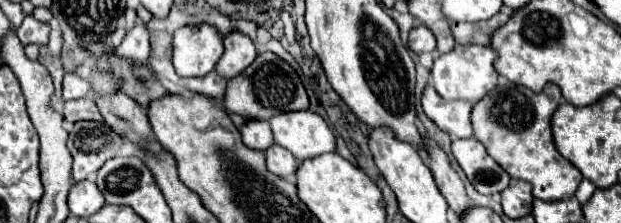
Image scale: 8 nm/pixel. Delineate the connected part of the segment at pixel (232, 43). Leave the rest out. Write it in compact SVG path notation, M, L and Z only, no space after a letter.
M236 31L234 35L224 37L224 55L216 63L216 71L224 79L232 79L240 75L254 59L256 59L254 43L250 41L250 37L240 35Z

